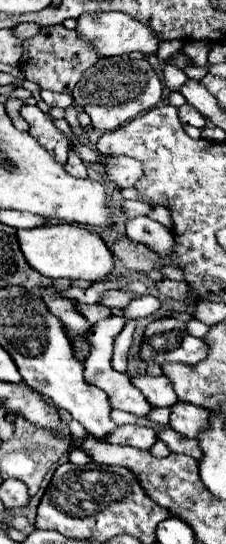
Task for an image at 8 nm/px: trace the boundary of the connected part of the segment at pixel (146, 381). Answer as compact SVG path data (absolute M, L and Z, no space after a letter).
M136 376L132 378L132 384L144 394L144 398L156 408L156 406L172 406L178 402L176 392L172 390L172 384L166 376Z

